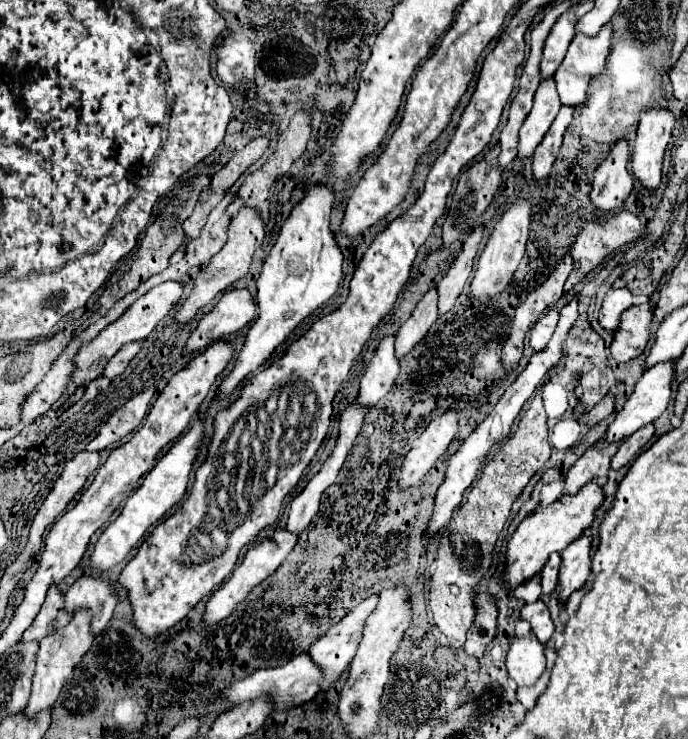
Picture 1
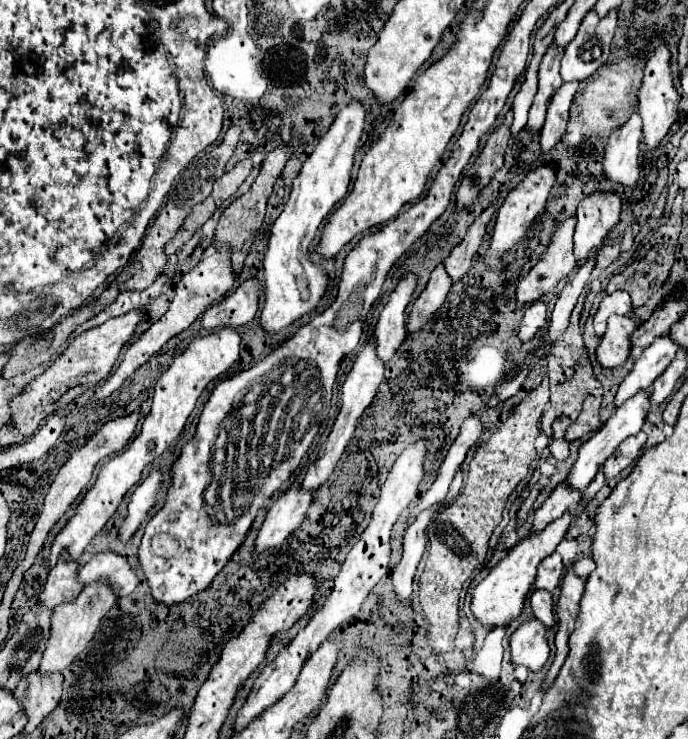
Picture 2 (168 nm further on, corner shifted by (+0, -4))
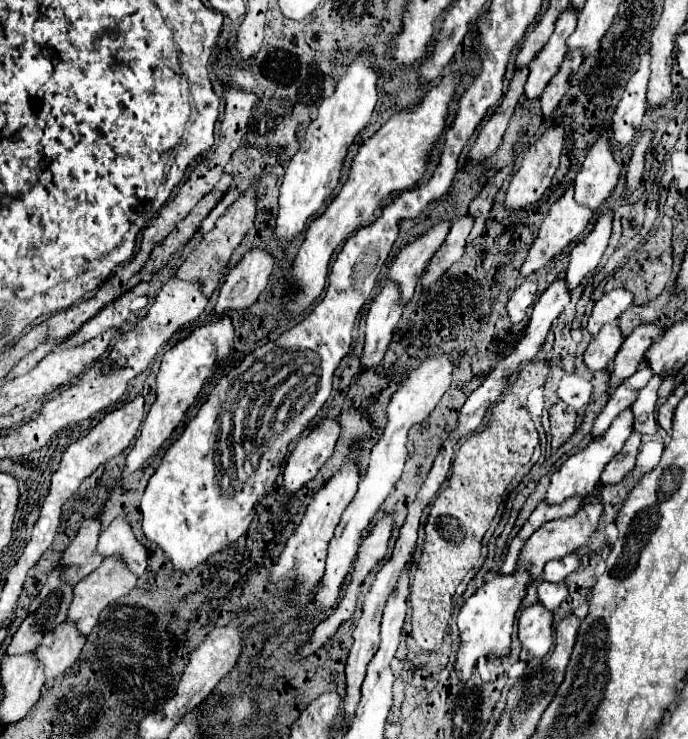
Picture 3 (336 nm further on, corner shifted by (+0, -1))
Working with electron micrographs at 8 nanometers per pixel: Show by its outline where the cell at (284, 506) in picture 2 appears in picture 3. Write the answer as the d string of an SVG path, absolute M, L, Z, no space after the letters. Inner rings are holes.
M323 417L307 437L301 437L287 459L283 487L287 491L297 491L309 483L321 465L331 457L337 437L339 423L331 417Z

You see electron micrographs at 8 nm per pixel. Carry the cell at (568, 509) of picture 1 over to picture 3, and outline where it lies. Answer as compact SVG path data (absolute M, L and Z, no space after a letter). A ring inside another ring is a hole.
M515 571L511 575L497 575L493 581L485 583L477 589L459 609L457 627L459 627L459 649L455 659L455 673L463 683L469 681L475 663L481 657L505 657L511 651L511 633L515 623L515 613L525 597L525 589L529 583L527 571Z

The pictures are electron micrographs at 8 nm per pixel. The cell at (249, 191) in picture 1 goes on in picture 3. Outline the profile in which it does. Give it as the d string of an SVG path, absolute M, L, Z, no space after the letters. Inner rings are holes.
M253 187L241 195L227 211L225 215L215 223L215 229L211 233L205 233L201 243L189 253L189 257L183 261L183 265L175 271L175 279L181 281L201 281L201 293L211 297L213 289L217 289L217 285L223 281L225 273L227 273L227 263L231 259L233 249L243 241L245 233L253 227L255 221L255 191Z

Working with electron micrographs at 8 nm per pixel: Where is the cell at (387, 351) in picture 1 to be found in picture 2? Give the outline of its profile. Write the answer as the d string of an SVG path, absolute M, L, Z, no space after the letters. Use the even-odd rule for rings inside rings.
M405 274L401 282L397 284L395 292L389 296L389 302L385 304L381 318L377 322L377 328L373 332L373 344L377 356L387 364L397 354L401 342L405 340L405 308L411 302L411 294L415 290L415 276Z

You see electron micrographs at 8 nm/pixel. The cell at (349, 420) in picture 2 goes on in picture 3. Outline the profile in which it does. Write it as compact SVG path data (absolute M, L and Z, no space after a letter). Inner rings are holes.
M387 281L381 293L375 297L371 303L365 325L367 325L367 337L365 337L365 349L363 349L363 359L361 367L371 367L379 365L383 359L387 345L393 337L393 329L397 327L397 321L401 317L401 305L399 305L399 287L395 281Z

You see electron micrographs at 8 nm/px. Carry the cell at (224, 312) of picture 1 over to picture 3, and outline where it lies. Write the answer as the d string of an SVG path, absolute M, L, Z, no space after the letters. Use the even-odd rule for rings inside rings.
M249 249L241 261L225 275L215 305L215 315L221 317L231 309L245 309L253 305L259 293L265 289L273 271L275 259L267 249Z

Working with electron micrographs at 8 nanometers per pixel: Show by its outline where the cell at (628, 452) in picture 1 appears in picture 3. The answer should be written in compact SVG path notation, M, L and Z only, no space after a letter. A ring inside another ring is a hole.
M631 433L631 437L625 441L623 449L619 451L619 455L613 457L611 463L605 467L605 471L601 475L601 483L603 485L617 485L633 471L635 455L639 451L639 445L641 445L641 435Z

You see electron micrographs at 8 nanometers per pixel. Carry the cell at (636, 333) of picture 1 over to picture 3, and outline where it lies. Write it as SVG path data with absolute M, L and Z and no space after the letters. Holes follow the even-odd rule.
M607 323L603 327L603 331L597 335L597 339L593 337L587 351L583 353L585 365L593 371L611 367L621 343L623 343L623 335L621 335L621 329L617 327L617 323Z

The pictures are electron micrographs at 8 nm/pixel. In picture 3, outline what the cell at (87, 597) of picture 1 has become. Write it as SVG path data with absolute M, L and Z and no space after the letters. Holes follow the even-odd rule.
M121 513L119 517L115 517L109 527L105 527L105 531L99 537L99 551L109 557L109 555L123 555L123 559L127 561L129 569L137 575L143 575L147 569L147 555L149 551L143 547L143 543L135 537L133 527L127 519L125 513Z

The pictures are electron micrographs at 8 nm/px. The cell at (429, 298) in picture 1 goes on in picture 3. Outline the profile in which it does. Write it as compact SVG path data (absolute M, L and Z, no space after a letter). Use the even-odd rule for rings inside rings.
M469 213L459 217L453 223L453 227L445 239L445 245L441 247L441 251L437 251L437 255L433 255L433 259L427 265L425 275L421 277L423 289L429 289L453 263L457 263L461 259L467 235L471 233L471 227L473 227L473 217Z

